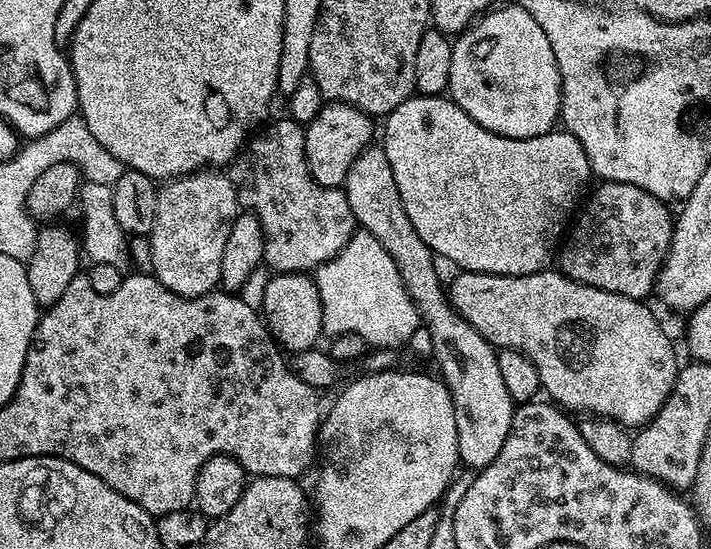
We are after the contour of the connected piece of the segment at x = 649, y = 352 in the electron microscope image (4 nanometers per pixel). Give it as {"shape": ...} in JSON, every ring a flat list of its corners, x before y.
{"shape":[[545,270,535,272,534,274,526,274,525,276,491,276,485,272,465,271,461,271,456,275,460,276,453,278,452,288,450,284,450,299,451,305,455,308,458,315,468,322,482,338,488,340,494,349,513,348,522,354,526,354,526,358,530,358,530,362,534,362,534,366,538,370,541,389,546,393,546,396,548,392,547,399,555,402,561,409,567,410,572,414,584,412,580,414,587,414,592,418,615,420,616,423,624,425,629,430,636,430,647,424,653,416,658,414,658,410,664,405,670,393,672,393,672,388,676,384,676,377,678,375,676,352,672,349,671,338,664,333,663,326,652,317,652,312,647,308,647,303,644,300,626,298,622,294,607,292,589,284,579,284,577,280,572,280,559,270]]}

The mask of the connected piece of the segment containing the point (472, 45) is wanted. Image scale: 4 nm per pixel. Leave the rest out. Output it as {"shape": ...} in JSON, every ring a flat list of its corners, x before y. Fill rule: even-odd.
{"shape":[[516,2,509,8,496,6,485,12,452,40,447,95,478,126,499,136,525,140,553,131,560,120,560,67,542,26]]}

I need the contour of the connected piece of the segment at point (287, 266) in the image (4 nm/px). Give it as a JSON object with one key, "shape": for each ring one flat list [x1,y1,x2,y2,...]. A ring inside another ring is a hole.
{"shape":[[291,118,270,125,261,136,253,135,247,141,238,159,231,165,233,168,230,168,239,207,254,210,260,219,264,235,264,264,276,274,311,273,327,260,336,257,358,231,358,223,350,208,350,202,347,201,345,189,322,186,310,174,308,159,304,153,304,129,305,125]]}

